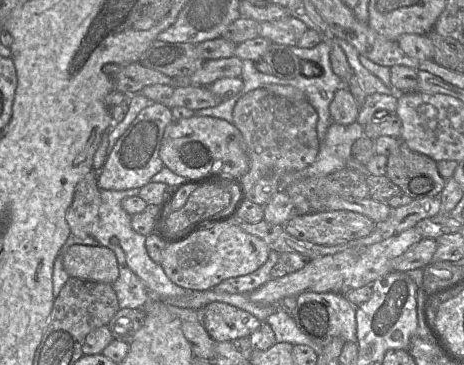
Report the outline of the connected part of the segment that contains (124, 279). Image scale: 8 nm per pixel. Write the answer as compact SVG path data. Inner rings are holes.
M119 267L119 276L113 284L120 309L142 308L151 300L143 281L128 267Z

